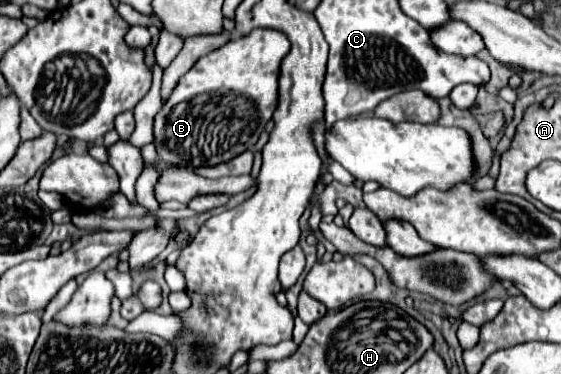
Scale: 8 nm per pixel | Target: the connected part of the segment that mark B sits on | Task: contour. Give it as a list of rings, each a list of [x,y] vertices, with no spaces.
[[[254,29],[252,35],[236,37],[196,61],[154,117],[158,159],[170,165],[200,167],[230,161],[252,149],[276,109],[280,61],[288,51],[290,41],[284,33]]]

